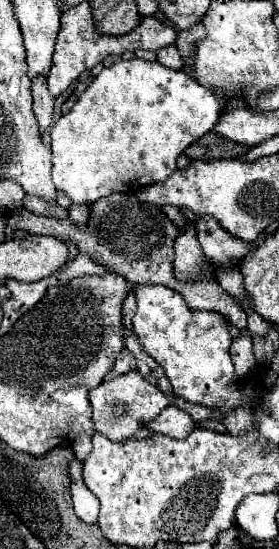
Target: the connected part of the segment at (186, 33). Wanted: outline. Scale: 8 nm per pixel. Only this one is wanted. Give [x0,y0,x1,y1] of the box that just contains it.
[178,22,206,66]

